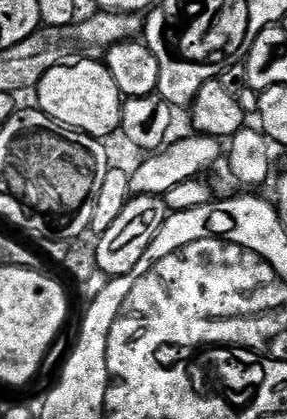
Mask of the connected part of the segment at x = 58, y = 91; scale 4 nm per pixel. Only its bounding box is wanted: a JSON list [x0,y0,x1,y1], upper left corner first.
[34,60,122,139]

